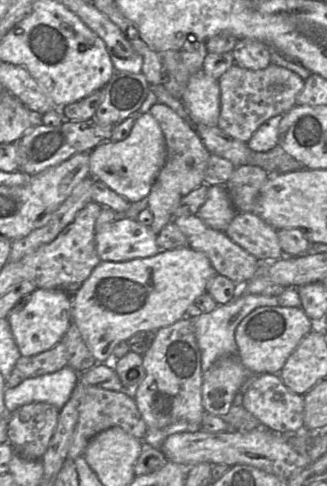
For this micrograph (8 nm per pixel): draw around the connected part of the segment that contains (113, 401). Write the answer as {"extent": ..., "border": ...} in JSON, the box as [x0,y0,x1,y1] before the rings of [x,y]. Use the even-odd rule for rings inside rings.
{"extent":[68,385,147,458],"border":[[[87,385],[78,406],[78,421],[68,449],[68,458],[83,456],[89,441],[98,433],[111,428],[120,427],[137,439],[144,440],[147,425],[137,407],[132,391],[114,391],[101,388],[99,385]]]}

